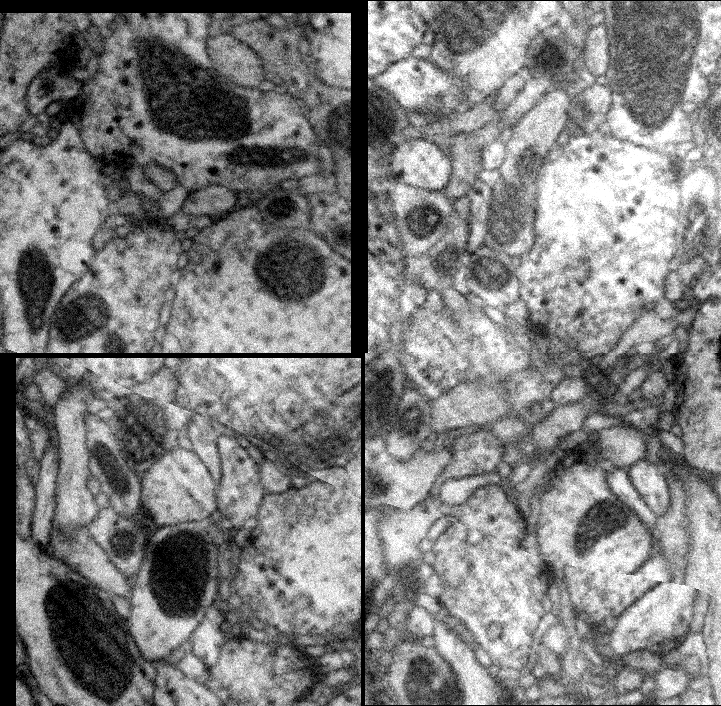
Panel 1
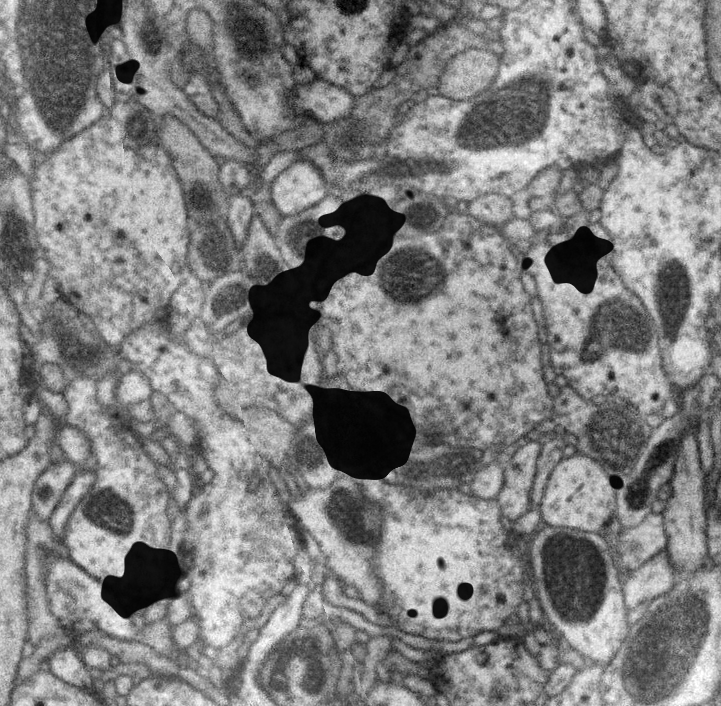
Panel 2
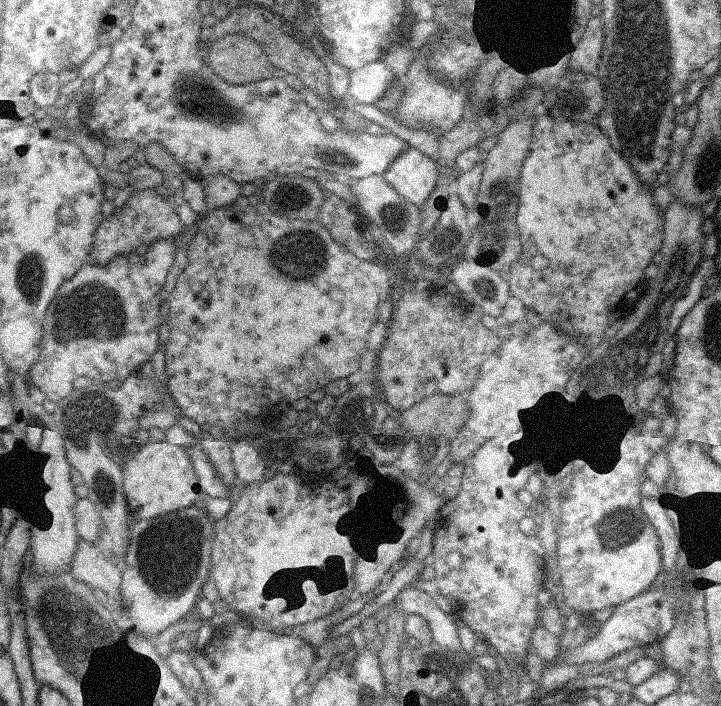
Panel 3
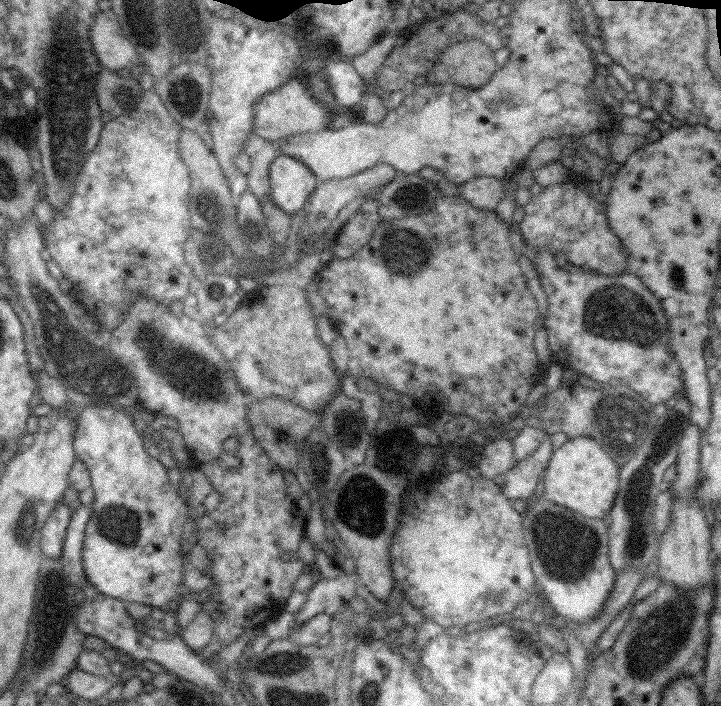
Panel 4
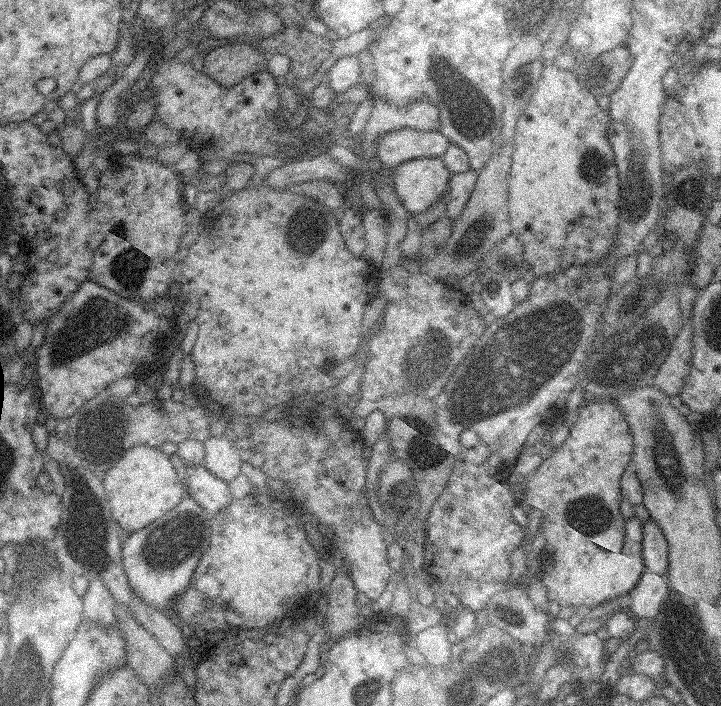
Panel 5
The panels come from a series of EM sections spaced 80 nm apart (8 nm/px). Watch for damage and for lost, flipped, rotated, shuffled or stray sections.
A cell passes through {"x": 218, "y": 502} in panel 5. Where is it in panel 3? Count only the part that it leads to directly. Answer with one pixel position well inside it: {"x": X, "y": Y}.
{"x": 211, "y": 483}

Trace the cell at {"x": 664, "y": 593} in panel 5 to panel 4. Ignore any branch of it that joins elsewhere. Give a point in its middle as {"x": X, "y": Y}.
{"x": 70, "y": 565}

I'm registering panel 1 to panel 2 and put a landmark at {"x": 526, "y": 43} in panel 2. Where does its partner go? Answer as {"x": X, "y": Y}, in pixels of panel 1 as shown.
{"x": 177, "y": 35}

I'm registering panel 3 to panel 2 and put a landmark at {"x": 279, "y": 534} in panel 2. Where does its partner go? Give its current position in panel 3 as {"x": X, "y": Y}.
{"x": 452, "y": 551}

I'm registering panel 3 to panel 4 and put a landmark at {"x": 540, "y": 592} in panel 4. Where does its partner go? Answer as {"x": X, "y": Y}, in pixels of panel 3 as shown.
{"x": 197, "y": 593}

